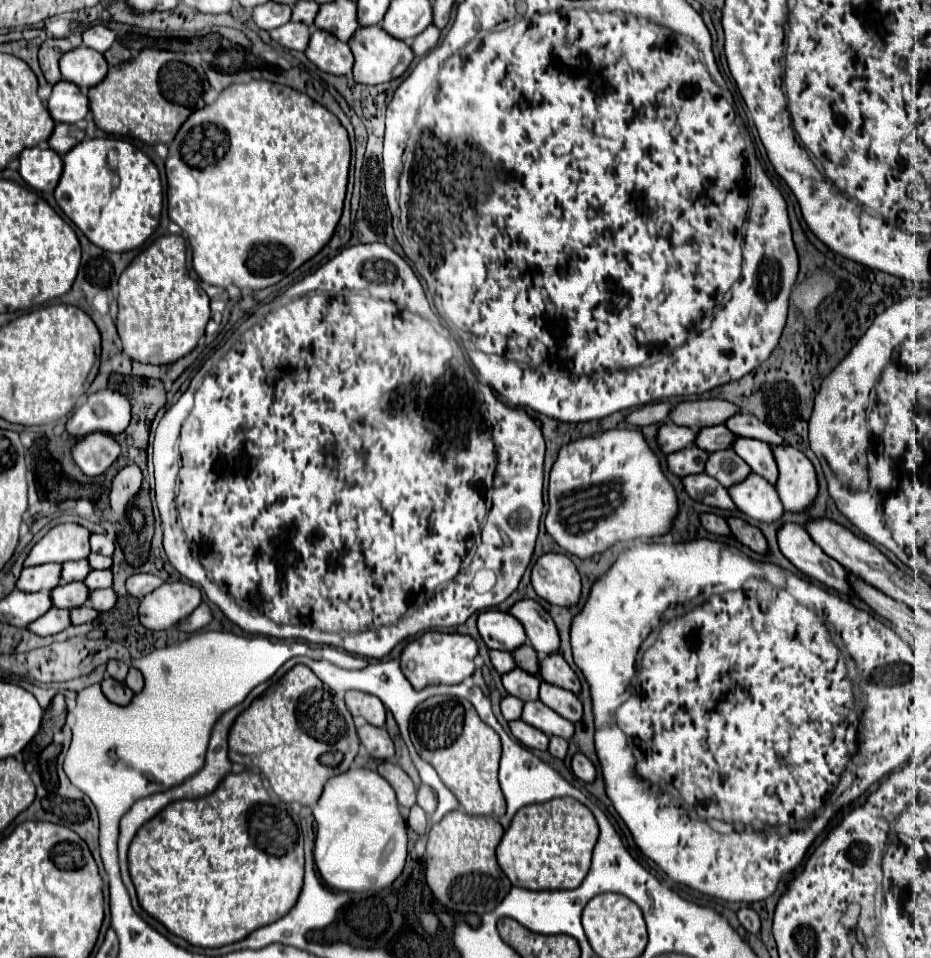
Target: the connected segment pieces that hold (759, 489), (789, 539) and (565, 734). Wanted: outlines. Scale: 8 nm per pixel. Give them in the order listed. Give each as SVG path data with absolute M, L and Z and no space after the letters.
M750 472L748 478L740 482L740 486L732 486L728 494L740 512L760 522L774 522L784 512L776 488L770 482L764 482L764 478L754 472Z
M782 524L778 530L778 546L780 552L806 576L820 580L838 592L852 594L846 582L846 570L828 554L824 554L820 546L816 546L800 524Z
M540 700L524 704L522 720L530 722L534 728L540 728L548 736L562 736L562 738L568 740L574 734L574 724L568 722L568 720L564 720L560 714L556 714L554 710L550 710Z

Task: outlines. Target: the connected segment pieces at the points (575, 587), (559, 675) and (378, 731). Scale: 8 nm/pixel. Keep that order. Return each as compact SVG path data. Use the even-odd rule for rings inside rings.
M542 554L532 566L532 586L550 604L572 606L580 598L580 574L566 554Z
M558 652L540 660L538 674L540 674L540 678L544 682L550 682L550 684L560 686L560 688L566 688L566 690L570 690L574 694L580 692L578 676L574 674L574 670L568 666L568 662Z
M366 724L366 726L358 728L358 736L360 736L360 742L366 748L368 756L372 756L376 760L392 760L394 758L394 744L392 744L386 728Z

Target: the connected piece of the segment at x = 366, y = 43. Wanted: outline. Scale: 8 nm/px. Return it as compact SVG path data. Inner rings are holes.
M366 26L366 28L358 28L356 34L352 34L350 42L348 42L352 54L354 54L354 68L352 68L352 78L358 84L382 84L382 82L390 82L398 76L402 76L414 54L410 50L410 46L402 40L392 38L390 34L386 34L380 26Z

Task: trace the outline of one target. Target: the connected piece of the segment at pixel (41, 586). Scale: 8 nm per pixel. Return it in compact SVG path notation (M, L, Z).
M40 564L32 568L24 568L16 588L22 592L50 592L60 584L60 564Z

